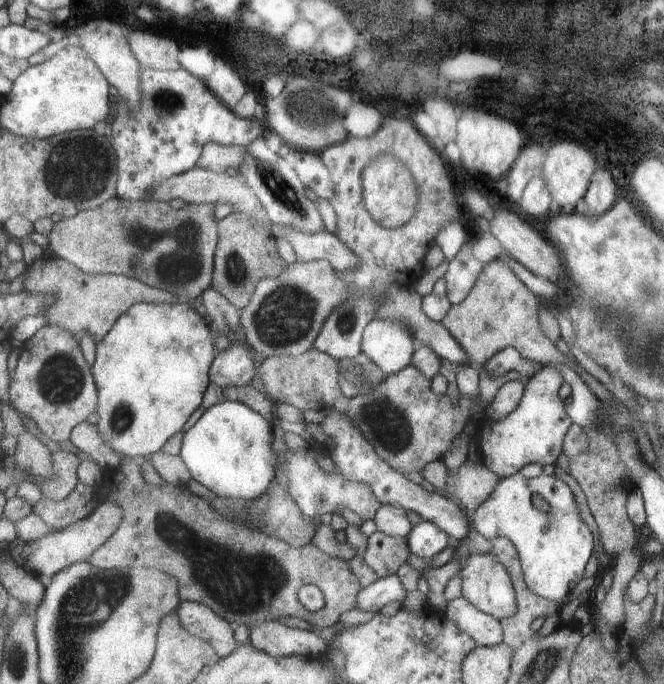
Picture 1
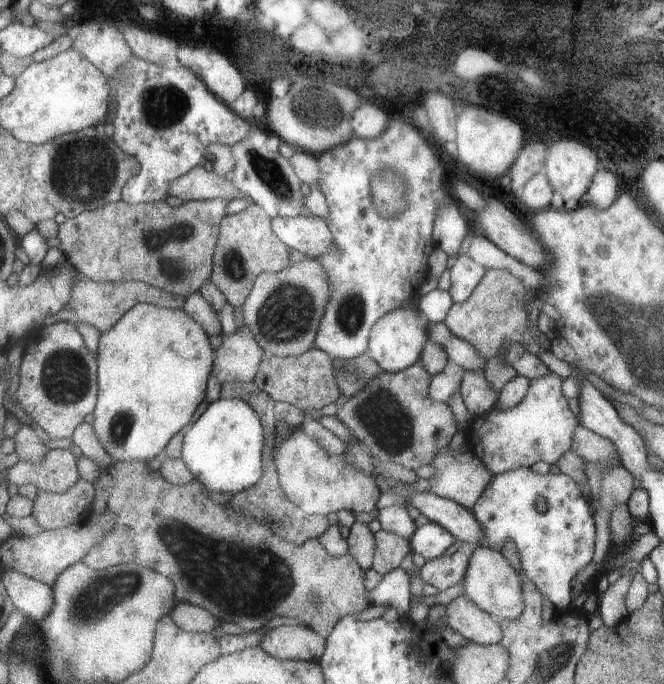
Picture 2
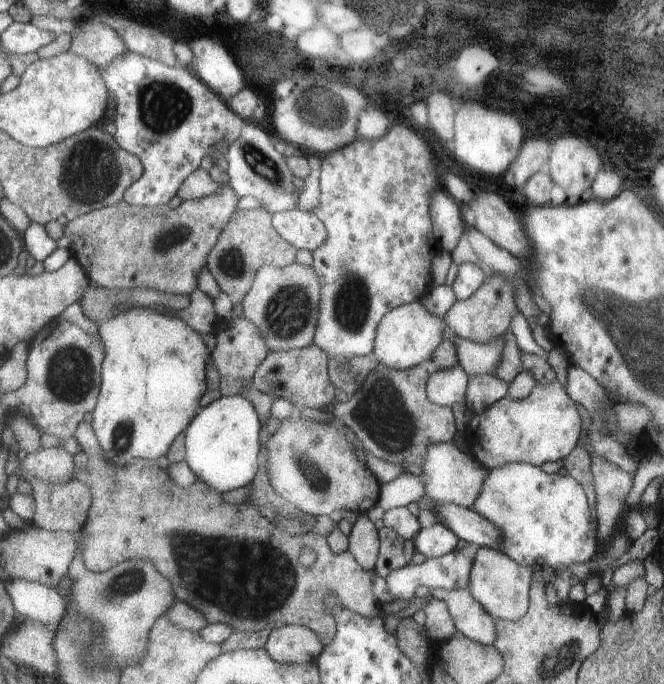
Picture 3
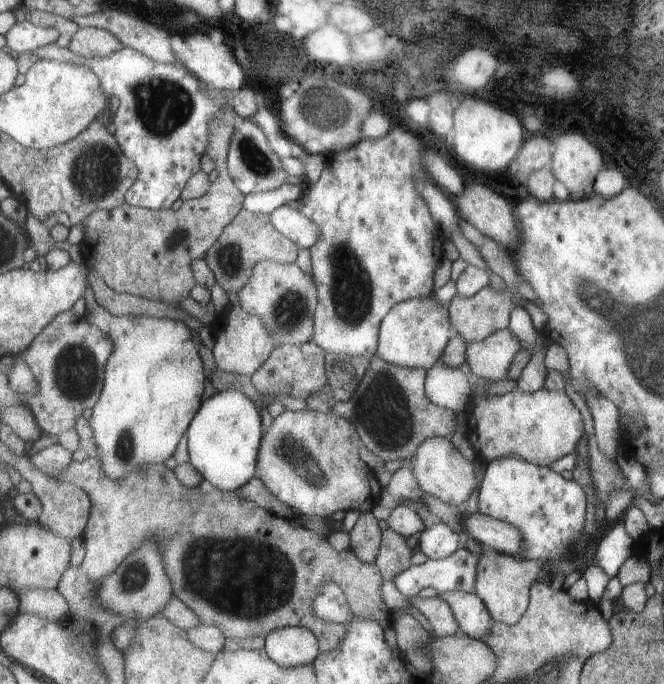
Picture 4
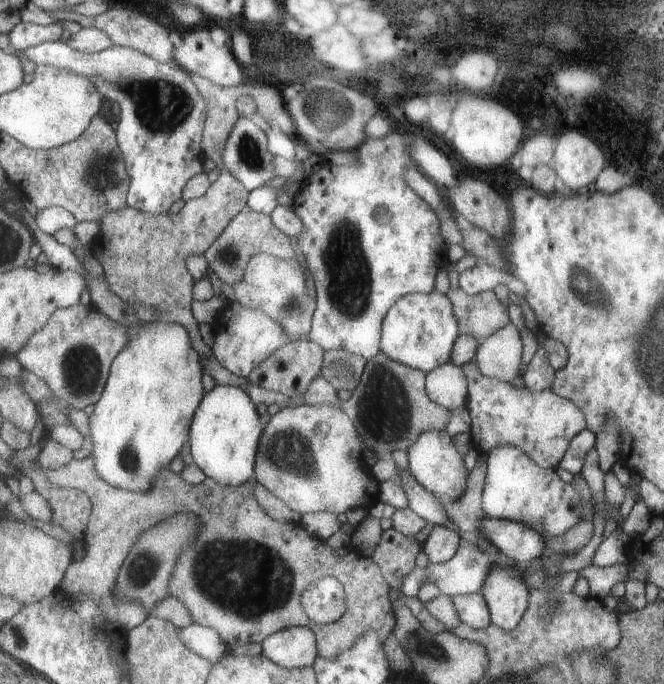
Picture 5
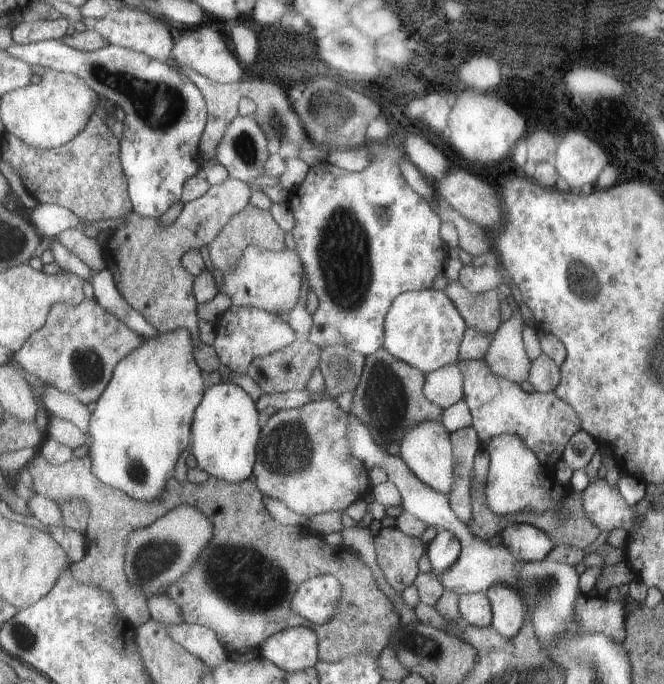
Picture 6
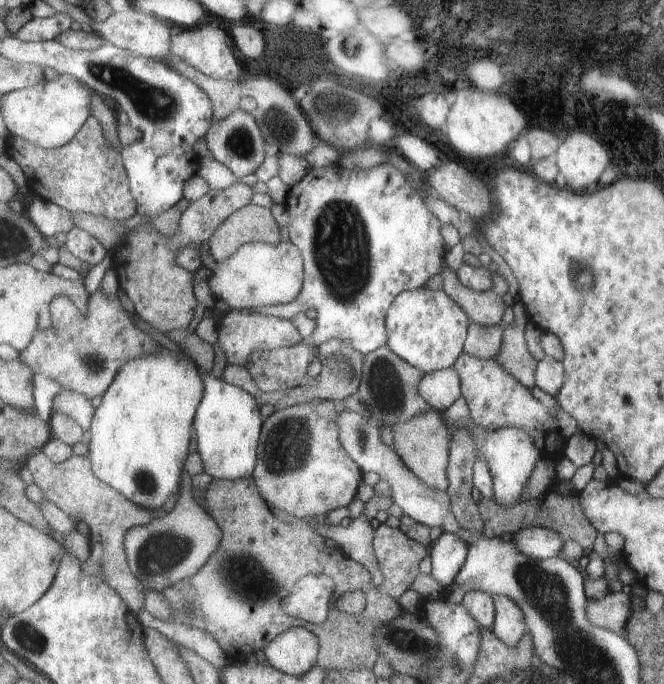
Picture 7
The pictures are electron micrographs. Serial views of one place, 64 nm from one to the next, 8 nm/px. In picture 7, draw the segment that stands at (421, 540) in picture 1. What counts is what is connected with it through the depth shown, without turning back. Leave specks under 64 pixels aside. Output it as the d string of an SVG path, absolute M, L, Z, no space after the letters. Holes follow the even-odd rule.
M443 532L441 538L431 544L431 556L433 556L431 576L445 588L449 588L455 584L455 578L459 570L463 570L463 564L467 564L469 544L457 534Z

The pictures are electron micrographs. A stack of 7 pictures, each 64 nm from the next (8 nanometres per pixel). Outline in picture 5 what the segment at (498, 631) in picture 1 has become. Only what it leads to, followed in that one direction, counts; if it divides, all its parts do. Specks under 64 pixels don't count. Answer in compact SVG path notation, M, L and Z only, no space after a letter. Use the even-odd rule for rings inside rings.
M469 594L469 596L455 596L455 606L463 624L469 624L475 630L487 630L493 624L491 606L483 594Z

